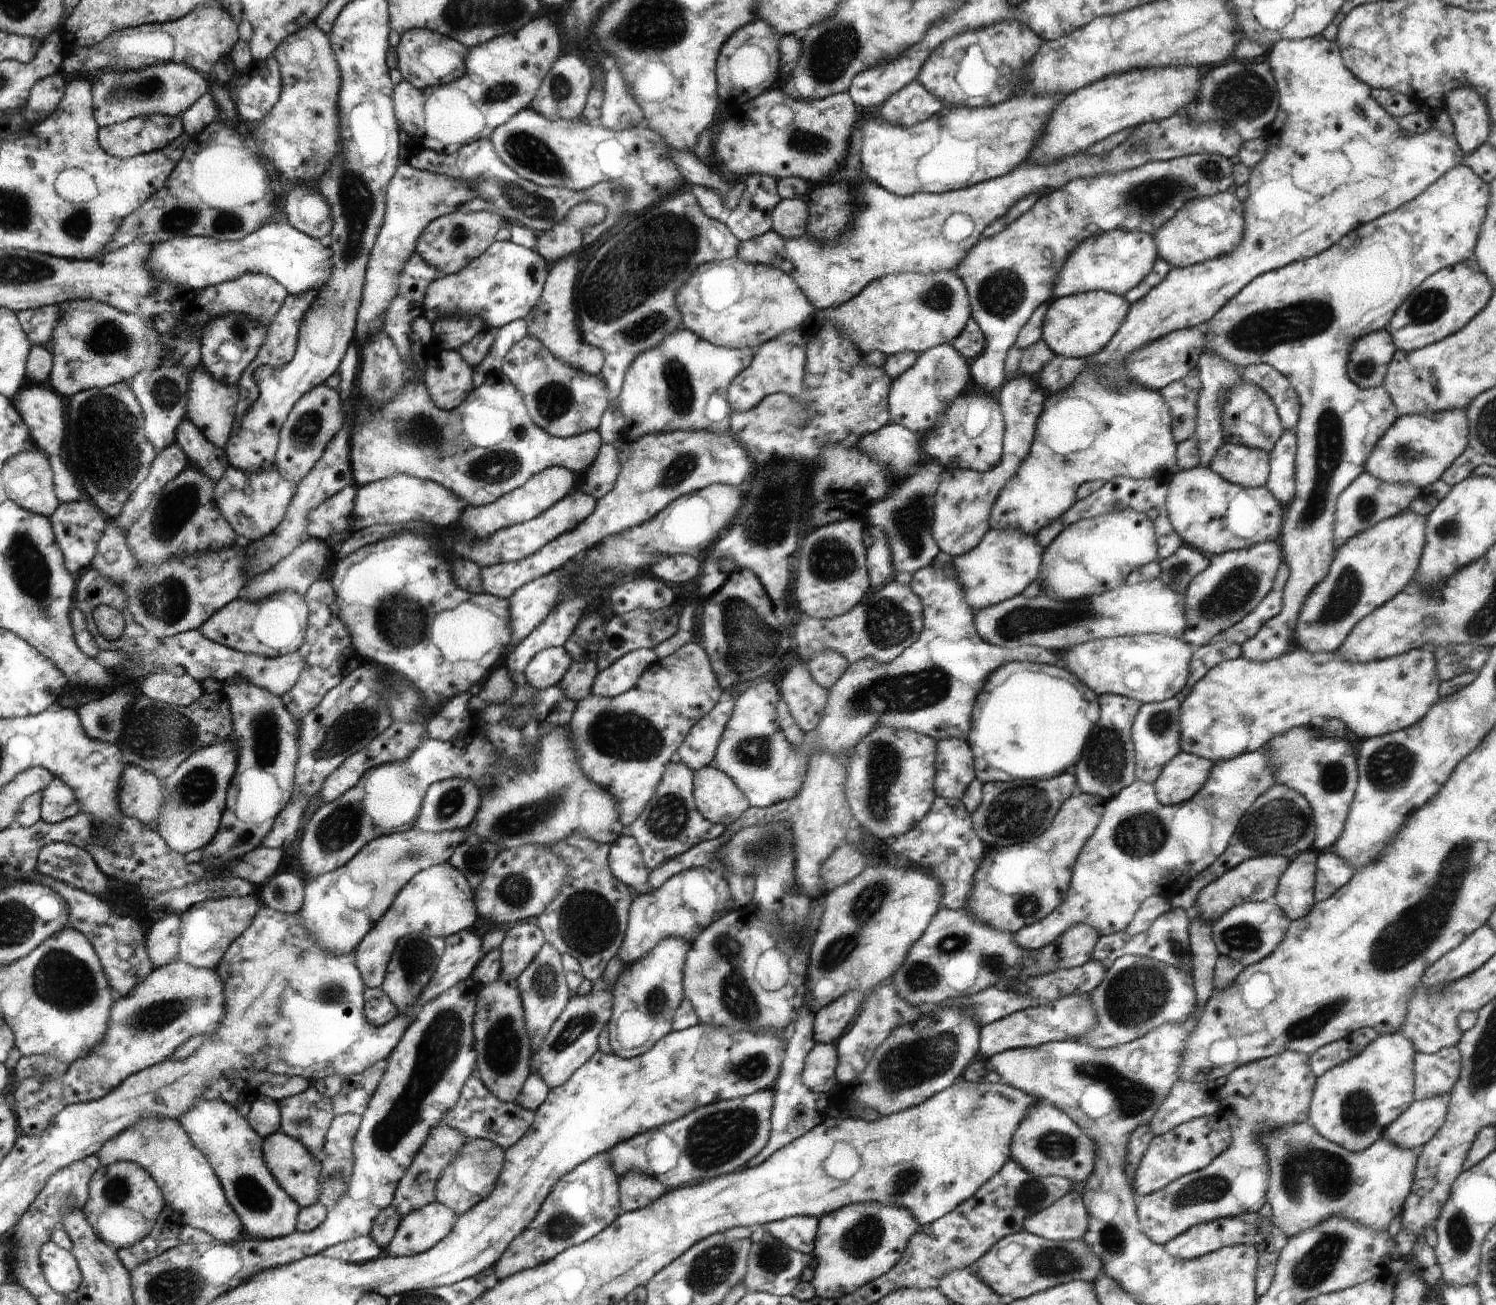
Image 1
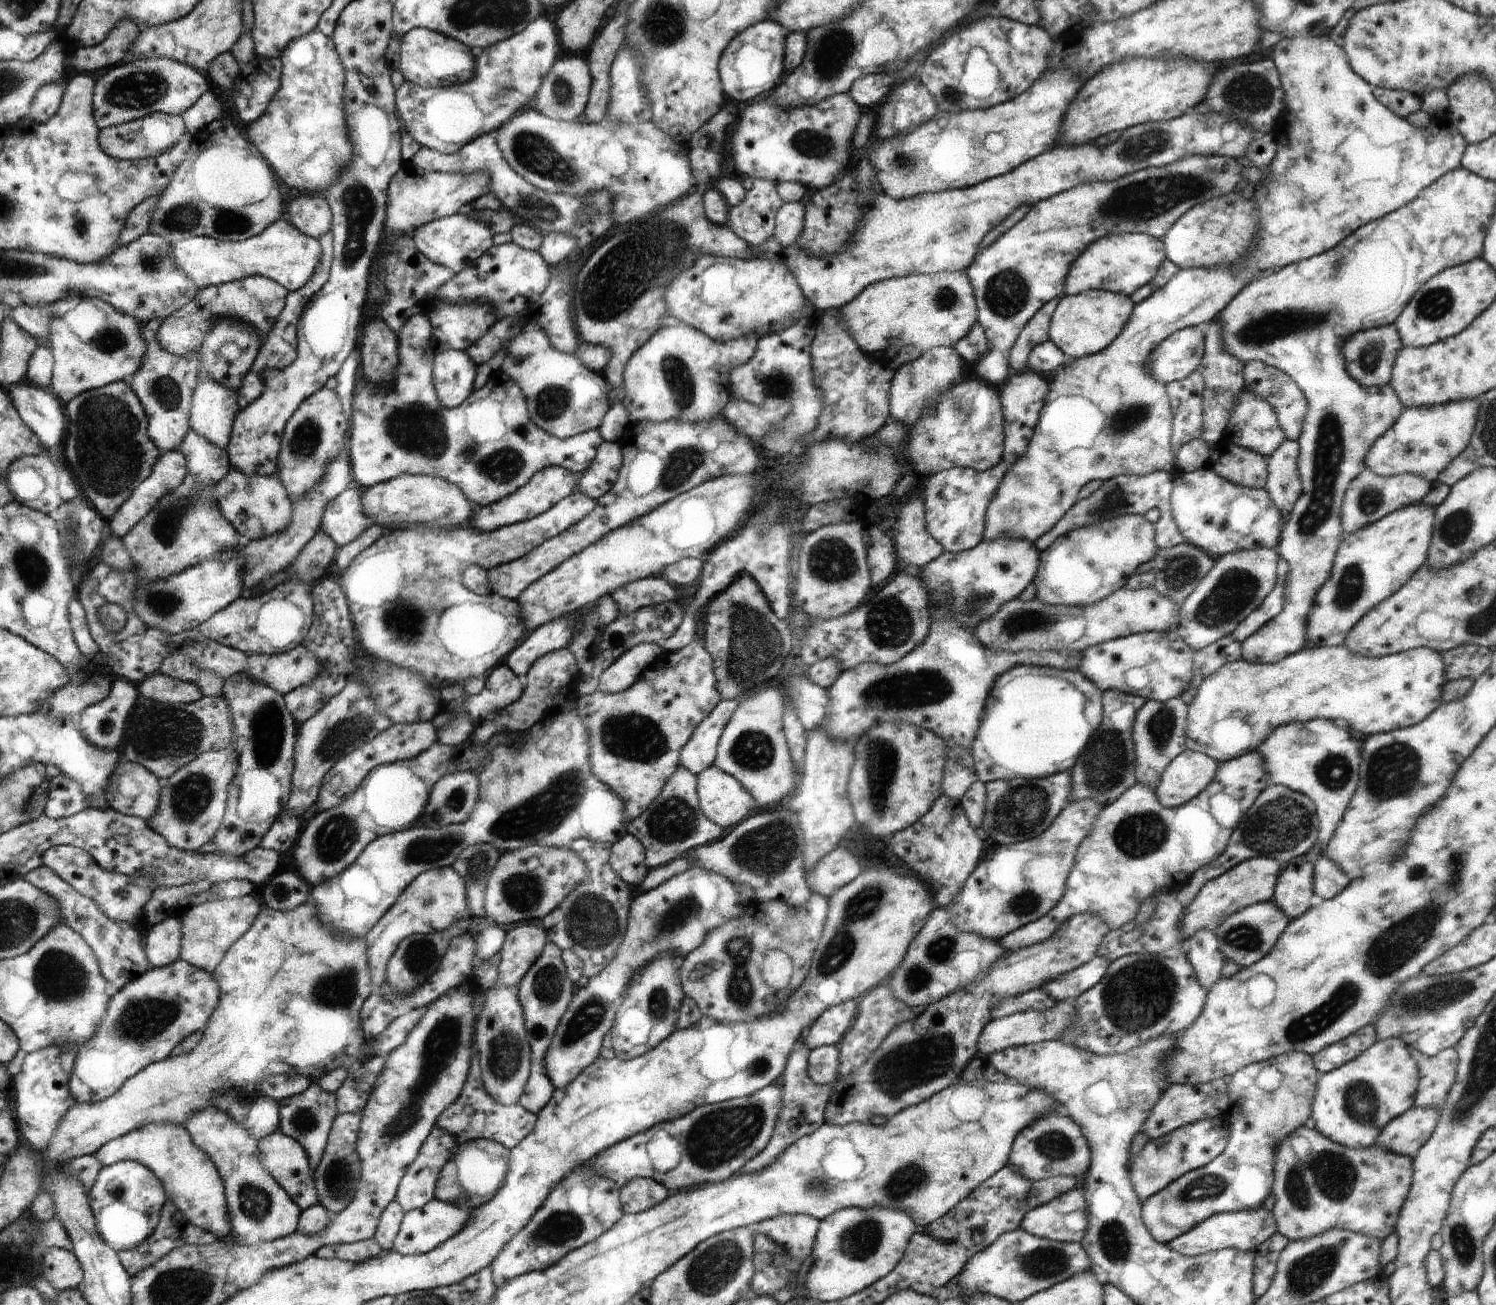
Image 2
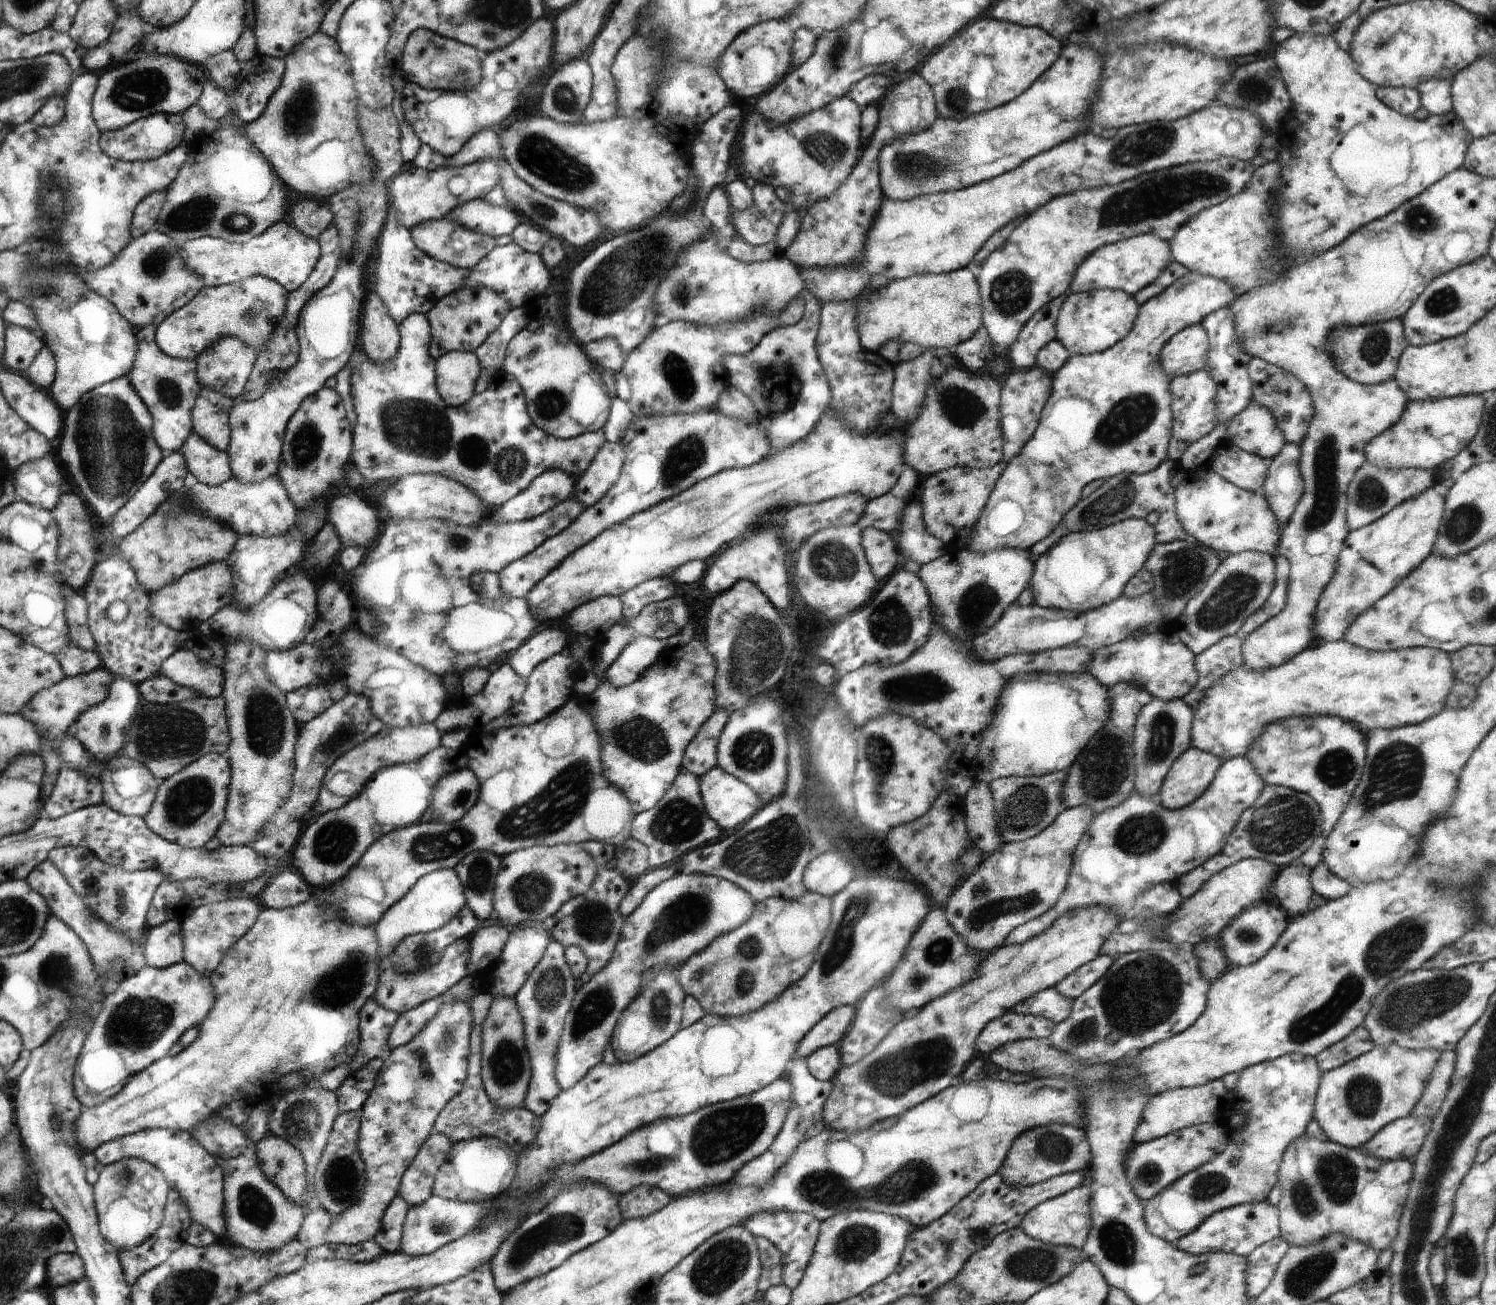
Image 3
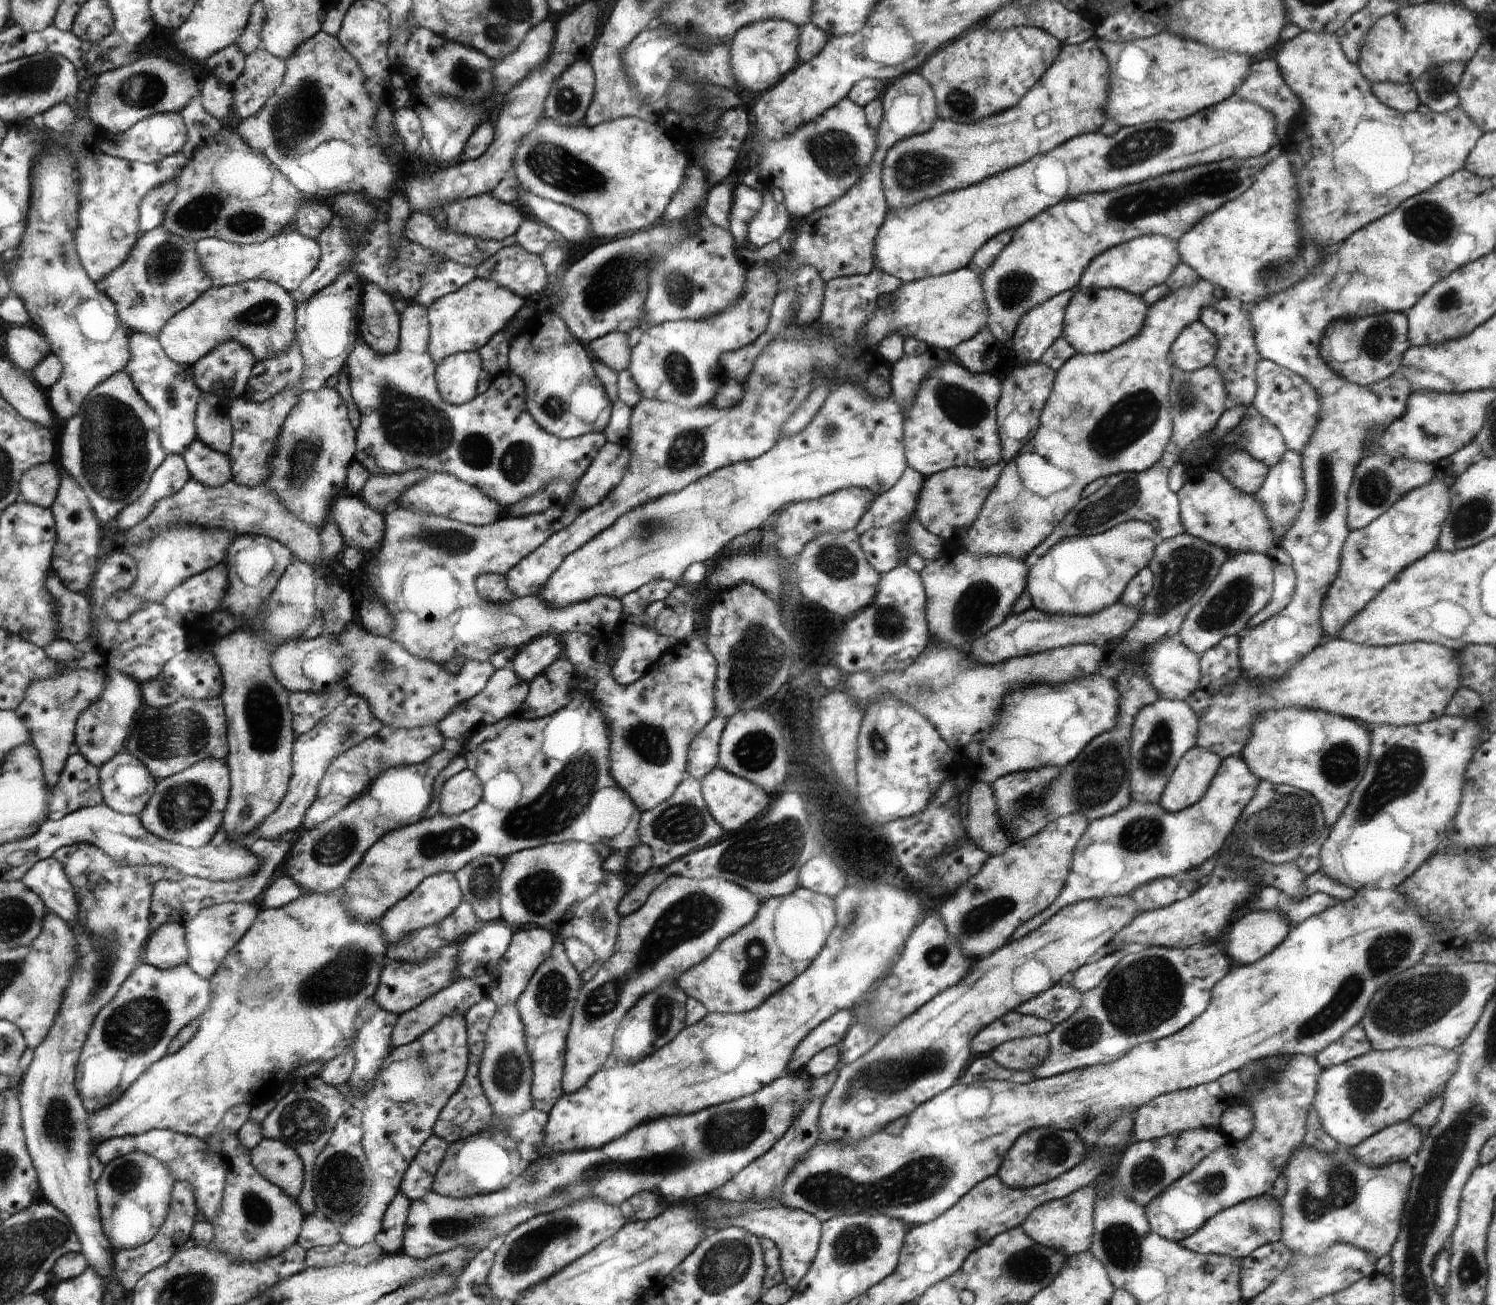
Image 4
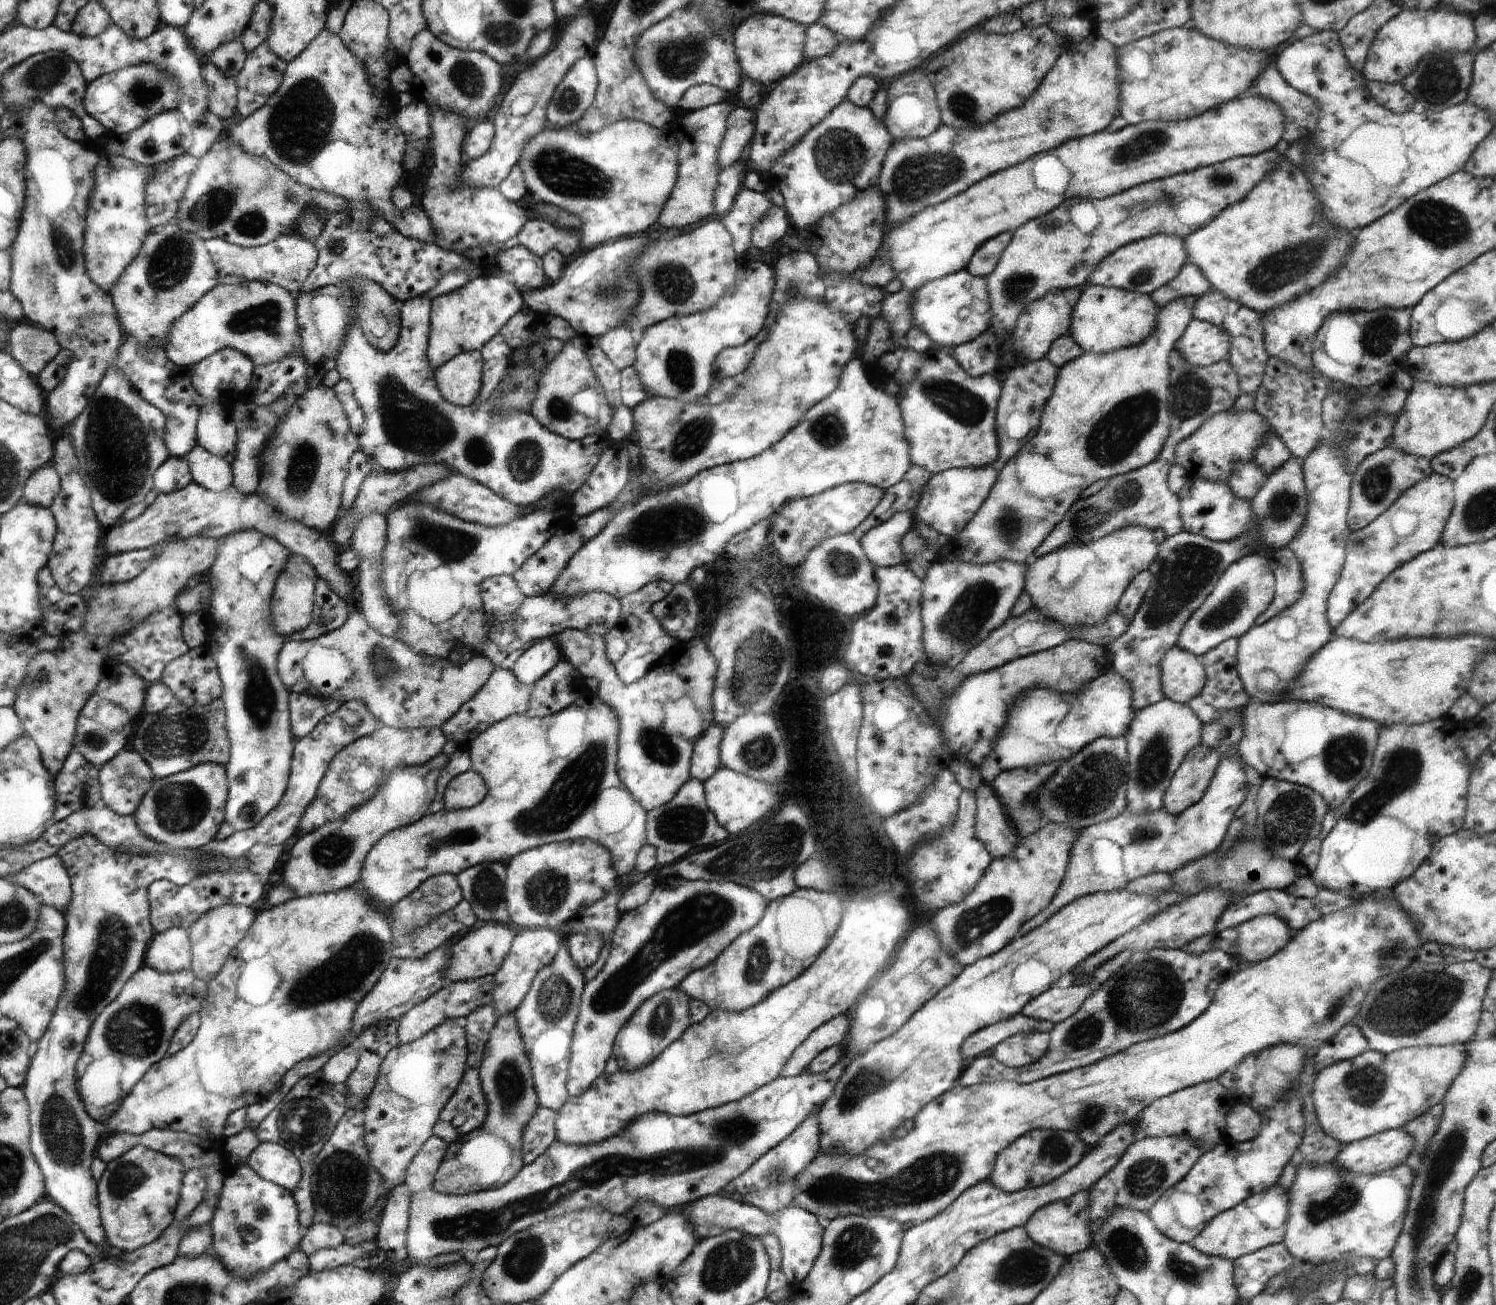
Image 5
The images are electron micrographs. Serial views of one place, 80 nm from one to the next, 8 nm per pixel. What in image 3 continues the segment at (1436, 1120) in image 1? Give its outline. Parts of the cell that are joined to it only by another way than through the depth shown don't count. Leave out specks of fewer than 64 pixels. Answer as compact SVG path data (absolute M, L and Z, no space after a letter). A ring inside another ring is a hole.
M1411 1113L1390 1122L1362 1149L1382 1160L1409 1159L1418 1154L1431 1126L1432 1118L1416 1118Z

